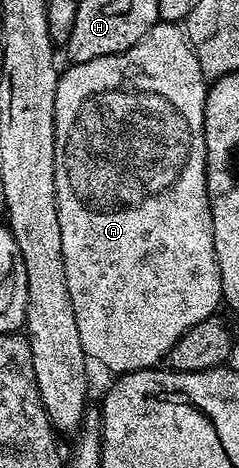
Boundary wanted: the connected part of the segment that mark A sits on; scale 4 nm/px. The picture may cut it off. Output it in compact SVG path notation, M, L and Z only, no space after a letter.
M159 22L159 23L156 23L156 24L154 24L154 25L153 25L153 26L152 26L152 30L148 30L148 34L144 34L144 38L140 38L140 42L136 42L136 46L132 46L132 47L131 47L131 48L129 48L129 49L128 49L128 50L124 50L124 51L123 51L123 52L121 52L121 53L120 53L120 54L116 54L116 55L115 55L115 56L101 56L101 57L100 57L100 58L92 58L92 62L80 62L80 63L79 63L79 64L70 64L70 65L69 65L69 67L67 67L67 69L68 69L68 70L67 70L67 72L66 72L66 69L65 69L65 71L63 71L63 72L62 72L62 73L61 73L61 75L59 75L59 78L58 78L58 85L57 85L57 86L56 86L56 100L55 100L55 106L54 106L54 169L55 169L55 170L56 170L56 206L57 206L57 207L58 207L58 221L59 221L59 222L60 222L60 246L61 246L61 247L62 247L62 257L63 257L63 258L64 258L64 278L65 278L65 279L66 279L66 281L67 281L67 282L68 282L68 298L69 298L69 299L70 299L70 301L71 301L71 302L72 302L72 310L73 310L73 311L74 311L74 313L75 313L75 314L76 314L76 330L80 330L80 342L81 342L81 343L82 343L82 345L83 345L83 346L84 346L84 350L85 350L85 351L86 351L86 355L87 355L87 357L89 357L89 359L90 359L90 360L91 360L91 361L93 361L93 363L94 363L94 360L95 360L95 362L96 362L96 363L98 363L98 364L103 364L103 366L104 366L104 367L106 367L106 368L107 368L107 370L108 370L108 371L110 371L110 372L114 372L114 373L113 373L113 374L121 374L121 373L124 373L124 372L139 372L139 371L140 371L140 370L144 370L144 369L145 369L145 368L152 368L152 367L155 367L155 366L158 366L158 365L161 365L161 364L162 364L162 363L163 363L163 361L165 361L165 360L166 360L166 359L167 359L167 357L169 357L169 355L170 355L170 351L171 351L171 350L172 350L172 346L176 346L176 342L180 342L180 338L181 338L181 337L182 337L182 336L183 336L183 335L184 335L184 334L188 334L188 330L192 330L192 326L196 326L196 325L197 325L197 324L199 324L199 323L200 323L200 322L204 322L204 318L208 318L208 317L209 317L209 316L213 316L213 315L215 315L215 313L217 313L217 312L218 312L218 311L219 311L219 309L218 309L218 304L219 304L219 308L220 308L220 305L221 305L221 304L222 304L222 303L223 303L223 299L222 299L222 283L221 283L221 282L220 282L220 266L219 266L219 265L218 265L218 263L217 263L217 262L216 262L216 250L215 250L215 249L214 249L214 239L213 239L213 238L212 238L212 214L211 214L211 213L210 213L210 203L209 203L209 202L208 202L208 186L207 186L207 185L206 185L206 147L205 147L205 146L204 146L204 102L205 102L205 101L206 101L206 90L207 90L207 87L208 87L208 81L207 81L207 79L206 79L206 75L204 75L204 74L203 74L203 73L202 73L202 71L201 71L201 70L200 70L200 62L199 62L199 61L198 61L198 59L197 59L197 58L196 58L196 54L195 54L195 53L194 53L194 47L192 47L192 46L191 46L191 45L190 45L190 37L189 37L189 36L187 36L187 35L186 35L186 33L185 33L185 31L184 31L184 29L183 29L183 27L182 27L182 25L181 25L181 23L178 23L178 22Z

